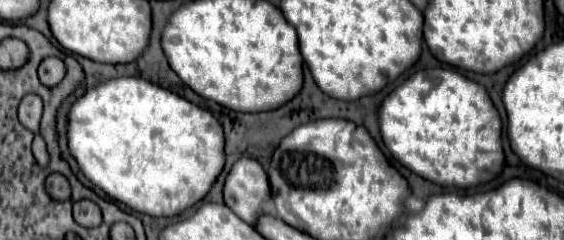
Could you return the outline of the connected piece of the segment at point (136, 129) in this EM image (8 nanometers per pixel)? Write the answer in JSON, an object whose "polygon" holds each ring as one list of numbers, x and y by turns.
{"polygon":[[135,76,113,78,113,80,107,80,107,82,99,82,93,88,87,88,85,94,81,98,77,98,75,104,69,110,67,142,69,142,71,156,79,164,79,170,83,172,85,178,89,178,97,188,101,188,113,200,123,202,129,208,133,208,133,210,137,210,141,214,149,214,149,216,175,216,175,214,187,210,189,206,193,206,197,200,201,200,209,192,213,180,217,178,217,174,221,172,223,162,225,162,225,156,223,156,223,130,221,130,219,122,207,110,201,110,199,106,191,104,189,100,185,100,185,98,181,98,181,96,177,96,177,94,173,94,173,92,153,84,153,82,149,82,149,80,135,78]]}

